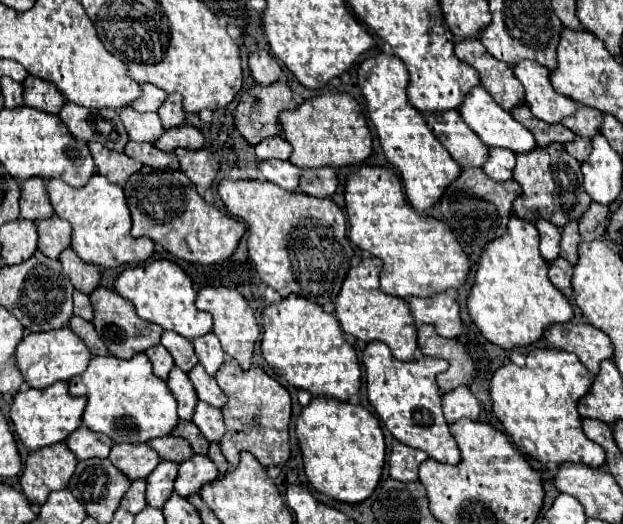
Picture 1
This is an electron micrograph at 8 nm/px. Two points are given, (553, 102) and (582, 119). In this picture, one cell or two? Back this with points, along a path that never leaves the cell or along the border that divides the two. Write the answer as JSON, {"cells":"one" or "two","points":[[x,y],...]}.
{"cells":"two","points":[[560,122],[561,120],[563,120],[563,118],[572,116],[576,112],[576,109],[578,108],[577,102]]}

